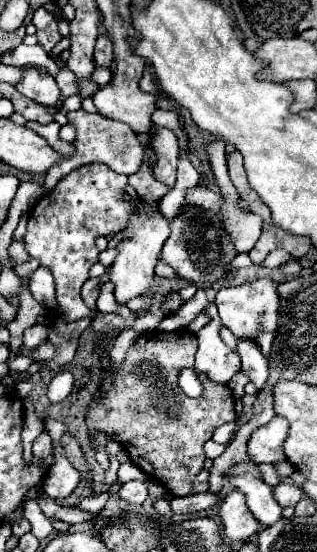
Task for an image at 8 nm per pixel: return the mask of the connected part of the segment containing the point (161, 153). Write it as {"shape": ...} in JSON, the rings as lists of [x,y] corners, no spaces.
{"shape":[[[156,127],[150,145],[156,155],[156,165],[152,167],[154,177],[166,185],[174,185],[176,183],[176,163],[180,157],[176,135],[164,127]]]}

